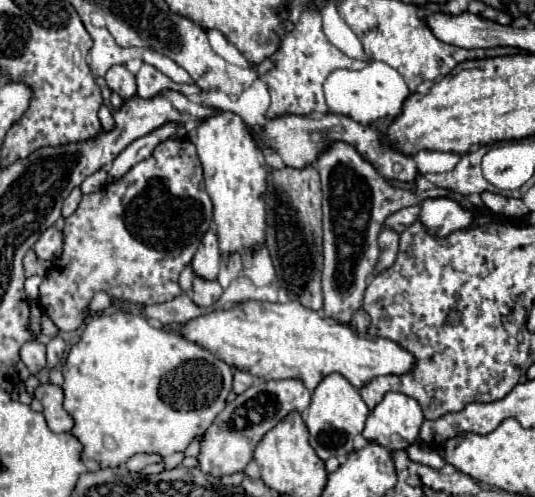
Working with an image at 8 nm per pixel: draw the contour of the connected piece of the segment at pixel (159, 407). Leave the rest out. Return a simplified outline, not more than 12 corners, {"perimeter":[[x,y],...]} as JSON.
{"perimeter":[[140,314],[94,316],[64,408],[82,458],[186,450],[226,362]]}

